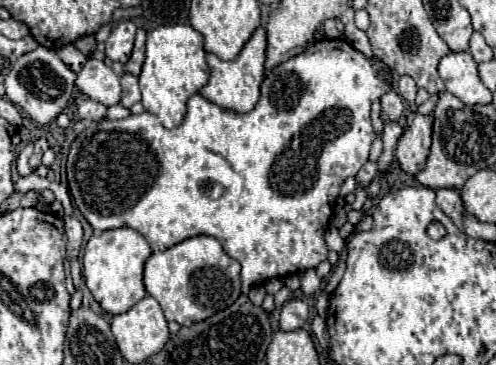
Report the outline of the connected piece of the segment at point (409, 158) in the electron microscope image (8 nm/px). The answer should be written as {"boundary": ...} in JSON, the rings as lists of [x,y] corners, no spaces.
{"boundary":[[[410,112],[406,116],[406,130],[396,146],[396,160],[406,174],[416,174],[426,166],[432,144],[432,116]]]}

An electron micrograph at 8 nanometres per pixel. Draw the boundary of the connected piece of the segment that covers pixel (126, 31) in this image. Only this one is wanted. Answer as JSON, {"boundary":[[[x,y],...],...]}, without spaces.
{"boundary":[[[120,20],[110,38],[106,40],[106,56],[116,62],[126,62],[130,58],[132,46],[134,46],[134,36],[136,36],[136,24],[132,20]]]}

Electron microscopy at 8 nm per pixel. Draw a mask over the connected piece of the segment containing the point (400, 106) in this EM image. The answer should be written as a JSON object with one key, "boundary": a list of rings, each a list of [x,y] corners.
{"boundary":[[[388,92],[380,98],[382,104],[382,120],[400,120],[402,110],[404,110],[404,102],[396,92]]]}

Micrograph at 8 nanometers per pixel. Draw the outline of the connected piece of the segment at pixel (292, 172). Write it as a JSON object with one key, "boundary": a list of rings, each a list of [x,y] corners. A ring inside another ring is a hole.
{"boundary":[[[320,40],[320,42],[312,44],[310,48],[306,48],[302,54],[272,68],[262,82],[260,100],[246,114],[230,114],[230,110],[224,110],[224,108],[212,104],[210,100],[202,98],[200,94],[194,94],[186,102],[186,116],[184,116],[182,124],[172,130],[166,130],[164,126],[160,126],[160,120],[156,116],[152,116],[150,112],[132,114],[124,120],[100,120],[100,122],[92,124],[90,128],[82,130],[70,146],[68,164],[66,164],[70,194],[72,194],[78,210],[84,214],[84,218],[90,222],[90,226],[94,230],[102,232],[102,230],[112,230],[112,228],[122,228],[122,226],[134,228],[148,240],[152,250],[166,250],[182,240],[188,240],[192,236],[200,236],[200,234],[214,236],[222,244],[224,252],[228,256],[232,256],[234,260],[238,260],[242,266],[242,294],[248,294],[254,286],[262,284],[268,278],[284,278],[288,274],[302,274],[310,268],[316,268],[320,262],[326,260],[328,250],[324,244],[324,230],[330,222],[340,186],[346,178],[356,176],[358,170],[368,162],[368,152],[376,138],[376,132],[370,122],[370,106],[374,100],[378,100],[384,92],[390,90],[390,86],[376,76],[378,64],[380,64],[378,60],[370,62],[368,58],[364,58],[364,54],[354,50],[346,40]],[[208,182],[216,182],[216,184],[224,186],[224,192],[220,198],[214,198],[204,190],[204,186]]]}

